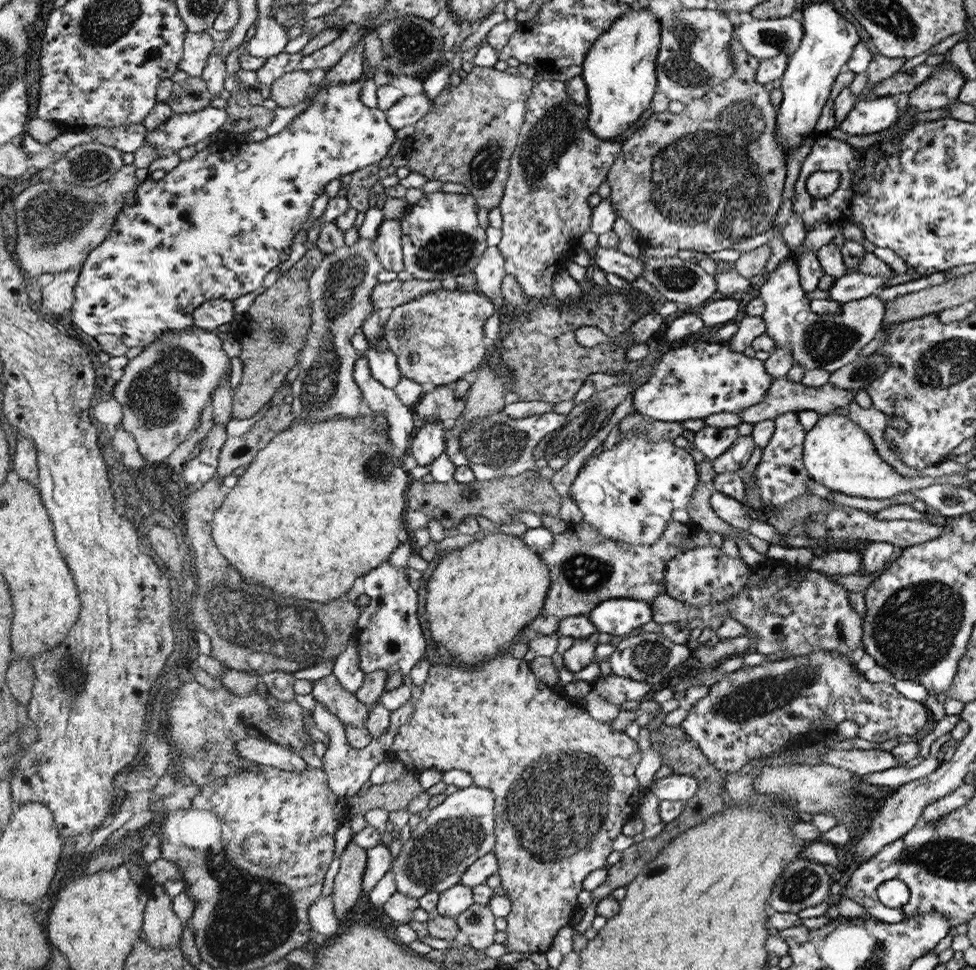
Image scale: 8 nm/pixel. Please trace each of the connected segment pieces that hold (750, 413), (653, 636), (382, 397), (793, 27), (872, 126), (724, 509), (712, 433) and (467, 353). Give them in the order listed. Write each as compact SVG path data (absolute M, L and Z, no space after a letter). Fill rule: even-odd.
M787 375L776 379L770 387L767 388L767 395L763 396L763 402L756 403L754 407L748 407L739 412L741 422L754 424L763 420L772 420L786 412L800 412L805 410L816 411L819 415L828 414L835 411L836 408L844 408L854 400L855 391L838 388L833 384L826 383L821 387L812 388L804 386L801 381L794 382L788 380Z
M639 632L630 634L616 645L616 650L609 656L609 661L612 673L654 685L665 682L673 668L688 660L690 656L692 656L692 650L689 647L672 642L662 633Z
M364 357L356 360L354 377L361 389L364 400L375 412L387 417L387 435L392 441L396 458L403 459L408 452L411 438L418 428L412 408L399 399L399 395L372 375L370 362Z
M791 16L780 19L745 18L736 27L737 42L763 62L775 59L781 52L788 56L800 46L802 24Z
M893 95L858 101L840 122L839 129L852 136L887 130L899 118L896 103L897 97Z
M711 491L707 500L711 503L712 510L716 512L718 518L733 526L736 531L749 532L751 518L748 515L749 508L744 502L736 501L717 491Z
M706 425L694 432L693 444L706 459L713 460L718 458L738 435L736 427L716 428Z
M445 288L395 306L386 318L383 338L396 355L397 365L406 378L418 384L430 382L434 387L450 385L481 366L486 354L484 322L492 314L494 304L478 291Z

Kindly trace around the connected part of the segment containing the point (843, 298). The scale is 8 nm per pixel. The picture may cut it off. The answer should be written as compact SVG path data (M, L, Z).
M858 270L848 272L835 280L829 290L830 299L842 304L867 298L883 289L885 284L896 276L898 274L894 271L886 277L868 276L868 274L860 273Z

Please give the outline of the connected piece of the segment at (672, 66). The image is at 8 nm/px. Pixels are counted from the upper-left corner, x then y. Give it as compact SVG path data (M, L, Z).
M683 8L678 12L672 12L664 16L664 44L659 48L657 77L658 88L671 101L682 101L685 105L693 100L702 98L726 79L730 79L735 72L735 56L730 52L730 42L732 42L732 24L720 9L701 9Z

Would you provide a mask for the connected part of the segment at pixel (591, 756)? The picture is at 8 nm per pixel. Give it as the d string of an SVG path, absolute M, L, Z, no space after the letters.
M500 656L490 659L490 662L482 662L469 665L468 668L456 668L456 666L436 666L429 668L426 682L411 689L411 700L414 704L414 712L410 721L398 726L396 736L393 738L393 746L387 753L386 760L398 760L404 763L408 771L414 773L425 770L436 770L442 773L448 770L462 770L472 777L473 784L482 788L491 789L495 794L495 848L493 853L497 856L498 876L501 885L511 900L511 909L506 916L507 920L507 952L538 952L545 953L552 944L554 935L568 925L572 912L578 908L578 896L583 890L584 880L596 869L608 867L606 858L613 851L614 840L622 834L624 824L633 818L639 810L639 804L645 792L642 784L639 784L637 770L642 762L643 755L638 753L638 743L629 738L625 732L616 732L611 729L611 724L596 721L588 714L587 710L574 702L572 698L560 696L544 685L534 676L529 662L514 658L513 656Z

